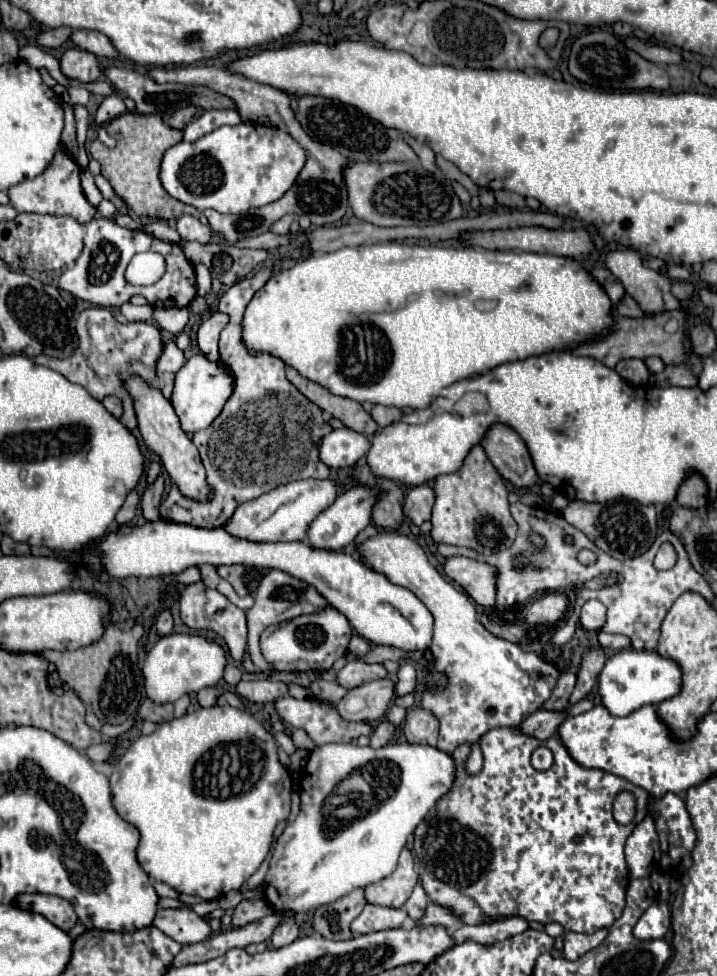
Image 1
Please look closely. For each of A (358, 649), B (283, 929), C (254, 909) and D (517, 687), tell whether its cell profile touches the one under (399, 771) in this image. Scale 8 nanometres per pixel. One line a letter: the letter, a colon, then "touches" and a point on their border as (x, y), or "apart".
A: apart
B: touches (289, 909)
C: touches (268, 902)
D: touches (443, 749)

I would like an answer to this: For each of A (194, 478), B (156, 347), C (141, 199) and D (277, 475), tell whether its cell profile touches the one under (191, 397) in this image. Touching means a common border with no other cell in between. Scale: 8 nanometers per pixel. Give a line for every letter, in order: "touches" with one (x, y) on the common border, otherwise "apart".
A: touches (178, 418)
B: apart
C: apart
D: touches (226, 400)

